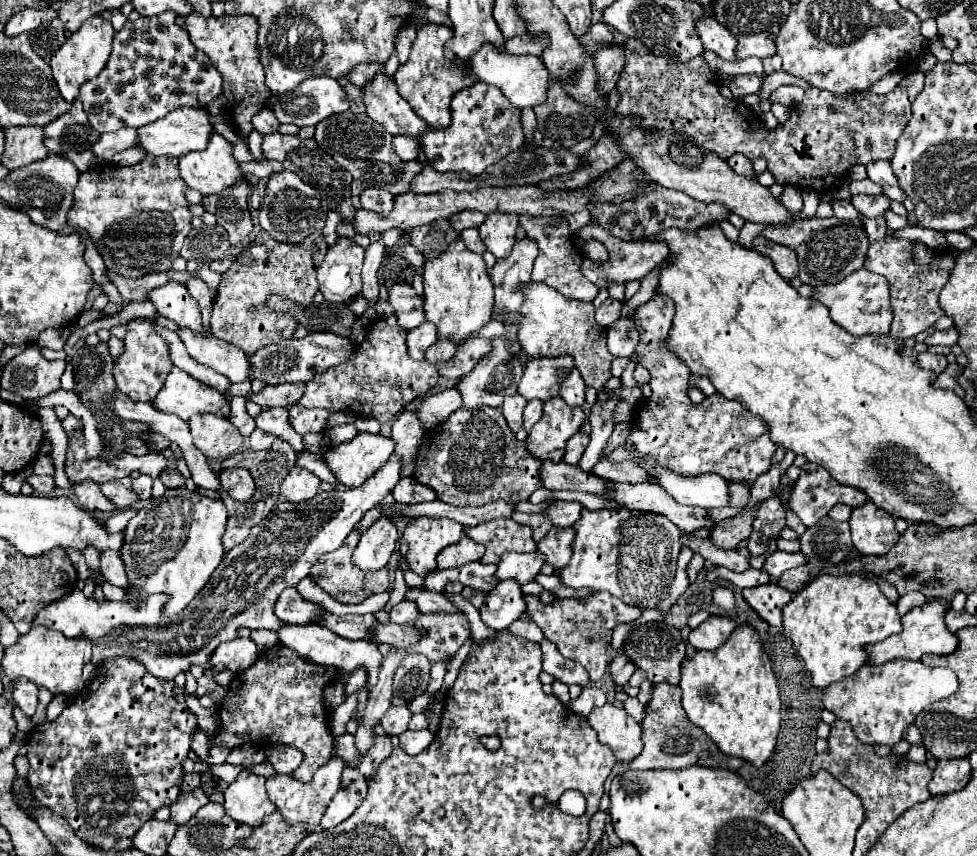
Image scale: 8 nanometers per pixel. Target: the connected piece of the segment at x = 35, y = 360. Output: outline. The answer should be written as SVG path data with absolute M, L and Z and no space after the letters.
M29 344L1 370L1 388L25 400L43 398L61 388L65 360L45 360L37 344Z

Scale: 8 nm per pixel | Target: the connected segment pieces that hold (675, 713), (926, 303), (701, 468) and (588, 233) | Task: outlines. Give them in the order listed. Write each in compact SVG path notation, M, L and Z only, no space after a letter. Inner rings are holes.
M655 684L653 698L645 706L645 720L643 720L643 752L627 764L633 770L651 770L651 768L689 768L689 766L713 766L713 768L729 768L739 770L745 760L721 754L713 740L693 722L689 722L683 706L681 706L681 688L671 684Z
M887 234L885 240L871 244L865 260L865 270L881 274L889 280L891 290L891 308L895 312L891 324L891 336L895 338L911 338L919 332L929 330L941 316L943 310L939 306L939 292L949 280L949 272L953 268L953 254L943 254L941 250L927 250L923 242L895 240Z
M653 296L635 310L633 320L641 334L637 354L641 356L641 366L651 372L649 386L653 396L635 408L637 416L627 442L635 444L641 454L653 454L663 466L679 474L697 476L703 472L717 472L731 482L755 482L757 476L769 470L777 446L771 442L761 418L745 410L741 402L723 398L721 394L709 396L701 404L689 400L689 368L661 344L671 328L673 314L675 306L665 296Z
M591 222L583 228L577 230L581 240L599 240L607 246L609 250L609 260L603 266L597 266L593 260L585 258L581 264L581 272L583 276L589 276L589 280L597 286L607 290L609 284L627 284L631 280L641 280L643 276L647 276L657 264L661 264L667 258L667 246L665 242L649 242L649 240L635 240L635 242L625 242L619 238L613 238L613 234L609 234L605 228L601 228L599 224Z

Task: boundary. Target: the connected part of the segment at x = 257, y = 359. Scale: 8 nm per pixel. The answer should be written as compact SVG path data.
M311 332L305 338L297 340L281 340L277 344L269 344L259 348L255 354L247 356L249 358L249 370L251 370L251 380L261 380L267 386L275 386L281 382L309 382L313 380L315 374L321 374L329 370L331 366L337 366L341 362L347 362L353 354L353 346L349 338L329 334L329 332Z

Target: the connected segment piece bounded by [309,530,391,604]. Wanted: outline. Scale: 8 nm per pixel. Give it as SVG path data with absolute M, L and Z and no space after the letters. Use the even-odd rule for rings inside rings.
M353 530L345 538L343 546L339 550L331 552L331 554L321 556L321 564L315 564L311 568L311 574L309 574L317 586L321 586L329 596L339 600L341 604L361 604L371 594L377 594L377 592L383 592L383 590L391 588L391 570L389 570L389 566L381 568L379 572L363 572L361 568L357 568L351 562L351 554L353 554L357 542L359 542L359 532Z

